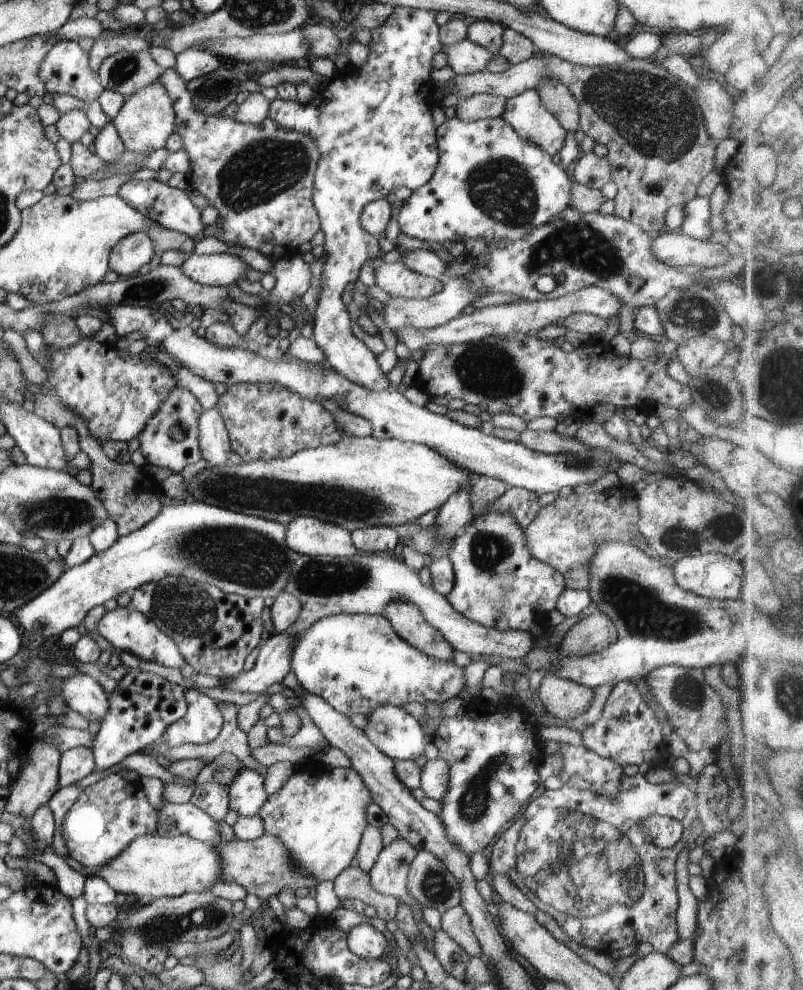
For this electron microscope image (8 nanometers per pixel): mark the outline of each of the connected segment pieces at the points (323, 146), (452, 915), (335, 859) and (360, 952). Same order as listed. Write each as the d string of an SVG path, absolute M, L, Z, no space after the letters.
M394 7L392 14L386 18L386 22L378 28L371 30L372 41L367 46L370 50L368 54L368 60L366 60L366 66L358 68L356 74L343 74L342 72L336 72L331 74L332 82L328 84L327 82L322 84L315 89L315 95L309 104L302 104L299 101L296 102L286 102L277 97L274 101L270 103L269 117L284 130L296 130L300 134L306 134L314 140L314 144L318 147L318 152L320 153L320 158L318 160L318 166L315 174L315 180L313 182L314 194L312 197L312 202L314 202L314 208L316 208L320 220L320 226L322 232L324 232L325 240L322 244L325 254L325 267L323 268L323 273L321 275L321 290L320 295L317 298L316 310L314 310L313 315L313 334L311 335L314 342L326 353L327 362L326 364L333 368L338 374L343 377L350 379L352 382L358 383L360 386L366 387L371 391L385 391L390 386L390 381L388 381L388 376L382 372L380 365L377 361L377 356L373 354L363 341L360 341L352 333L352 320L350 320L350 313L346 309L346 304L341 297L344 288L348 284L354 283L358 279L360 269L367 260L371 258L376 258L378 254L379 247L378 239L366 232L360 224L360 215L362 214L362 209L366 204L376 200L387 199L388 194L392 192L392 188L395 186L406 186L406 188L411 188L416 190L419 186L426 184L432 176L434 176L434 171L436 170L436 165L439 161L439 152L436 140L437 128L434 126L434 121L432 121L432 111L433 98L431 94L433 93L434 87L432 86L432 80L430 78L430 70L432 69L432 59L436 53L442 52L444 48L439 37L439 26L435 21L436 13L430 12L430 10L424 9L413 9L408 7Z
M461 905L442 913L442 929L454 942L458 942L470 957L480 958L482 950L470 924L470 918Z
M317 758L307 760L303 767L297 767L284 786L274 794L267 796L259 814L264 822L264 832L282 842L290 860L302 874L314 878L320 884L323 881L334 881L352 862L361 844L362 832L366 830L366 808L373 802L364 779L352 767L330 767Z
M362 924L347 933L347 946L360 958L378 960L385 956L386 950L388 950L388 941L374 926Z

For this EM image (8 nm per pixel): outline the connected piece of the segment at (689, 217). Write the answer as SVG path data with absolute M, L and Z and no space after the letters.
M696 196L684 204L684 222L679 232L696 238L696 240L710 240L714 230L710 227L710 218L714 211L715 198L700 198Z

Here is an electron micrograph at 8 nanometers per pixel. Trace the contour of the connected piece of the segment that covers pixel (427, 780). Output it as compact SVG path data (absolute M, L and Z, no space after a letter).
M440 756L428 759L421 768L420 787L425 796L441 801L449 787L449 766Z

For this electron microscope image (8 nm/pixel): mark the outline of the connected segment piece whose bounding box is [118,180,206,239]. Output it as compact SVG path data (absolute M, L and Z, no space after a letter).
M130 180L118 190L118 195L130 206L133 206L134 210L138 210L140 214L145 214L160 226L189 236L191 239L202 236L202 232L206 228L202 224L201 211L192 204L187 191L170 187L168 183L157 180Z

